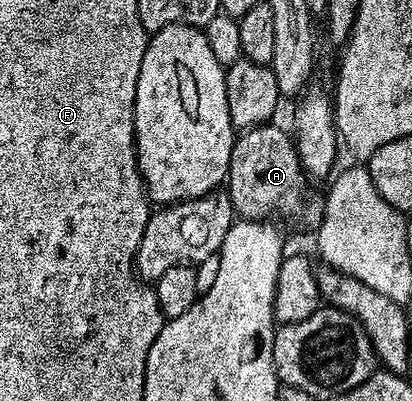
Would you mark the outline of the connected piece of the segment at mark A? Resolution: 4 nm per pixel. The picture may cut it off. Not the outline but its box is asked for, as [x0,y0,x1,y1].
[226,123,324,227]

